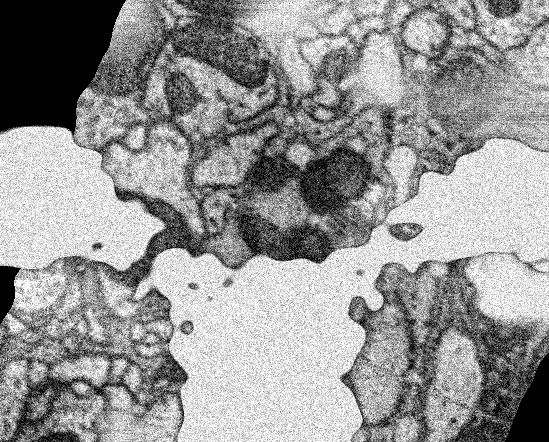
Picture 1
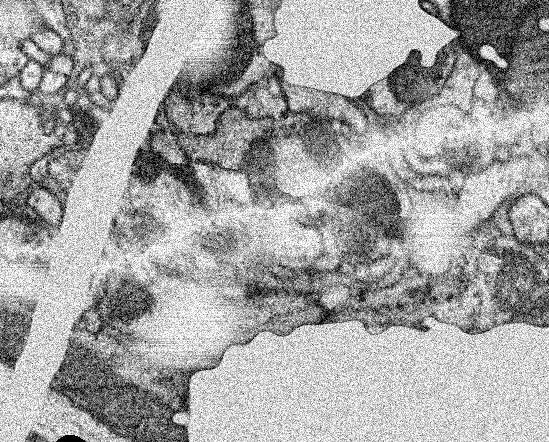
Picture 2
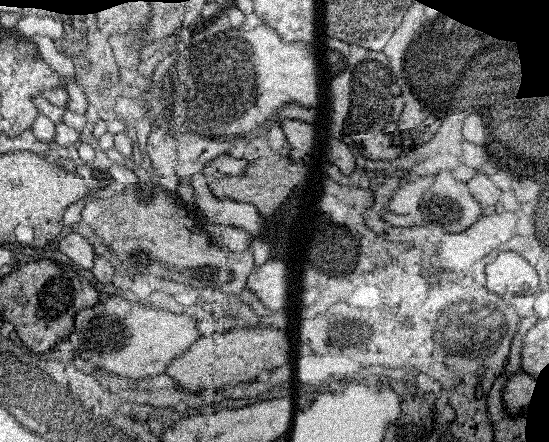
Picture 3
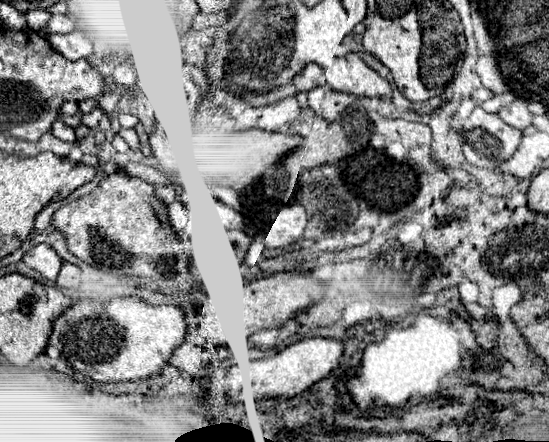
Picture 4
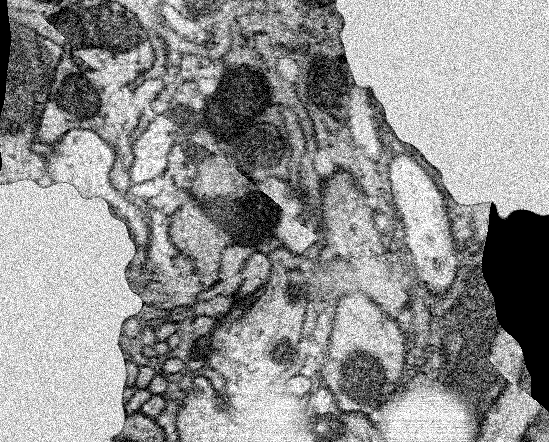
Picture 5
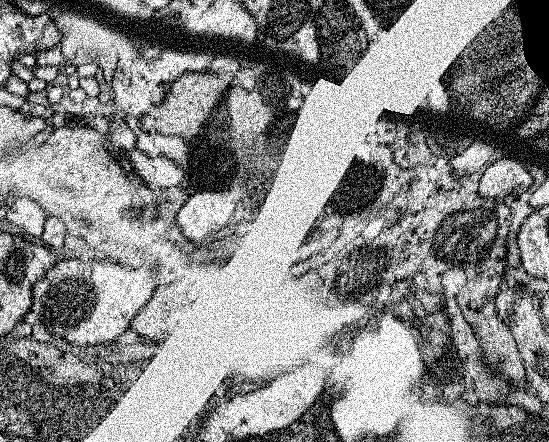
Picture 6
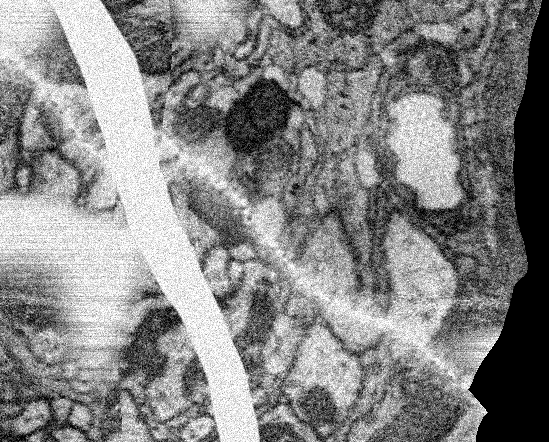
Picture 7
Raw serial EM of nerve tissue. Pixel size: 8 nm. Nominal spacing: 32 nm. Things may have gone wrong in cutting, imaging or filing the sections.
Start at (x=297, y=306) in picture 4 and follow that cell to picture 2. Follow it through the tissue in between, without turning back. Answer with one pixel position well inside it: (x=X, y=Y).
(x=266, y=321)

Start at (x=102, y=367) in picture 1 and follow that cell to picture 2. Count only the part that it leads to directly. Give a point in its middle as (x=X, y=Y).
(x=50, y=42)

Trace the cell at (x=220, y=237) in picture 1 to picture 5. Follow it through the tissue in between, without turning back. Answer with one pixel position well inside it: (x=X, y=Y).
(x=194, y=233)

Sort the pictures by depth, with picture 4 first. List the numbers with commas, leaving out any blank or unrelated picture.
4, 6, 5, 3, 2, 7, 1

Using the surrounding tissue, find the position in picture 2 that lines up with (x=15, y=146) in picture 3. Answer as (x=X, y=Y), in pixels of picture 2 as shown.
(x=2, y=94)

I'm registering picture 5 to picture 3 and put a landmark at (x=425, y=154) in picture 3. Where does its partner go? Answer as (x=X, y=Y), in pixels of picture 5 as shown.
(x=143, y=14)

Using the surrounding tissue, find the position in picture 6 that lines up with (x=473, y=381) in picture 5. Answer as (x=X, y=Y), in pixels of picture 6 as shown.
(x=72, y=417)

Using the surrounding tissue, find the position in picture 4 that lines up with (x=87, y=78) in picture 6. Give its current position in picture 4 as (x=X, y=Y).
(x=128, y=129)

